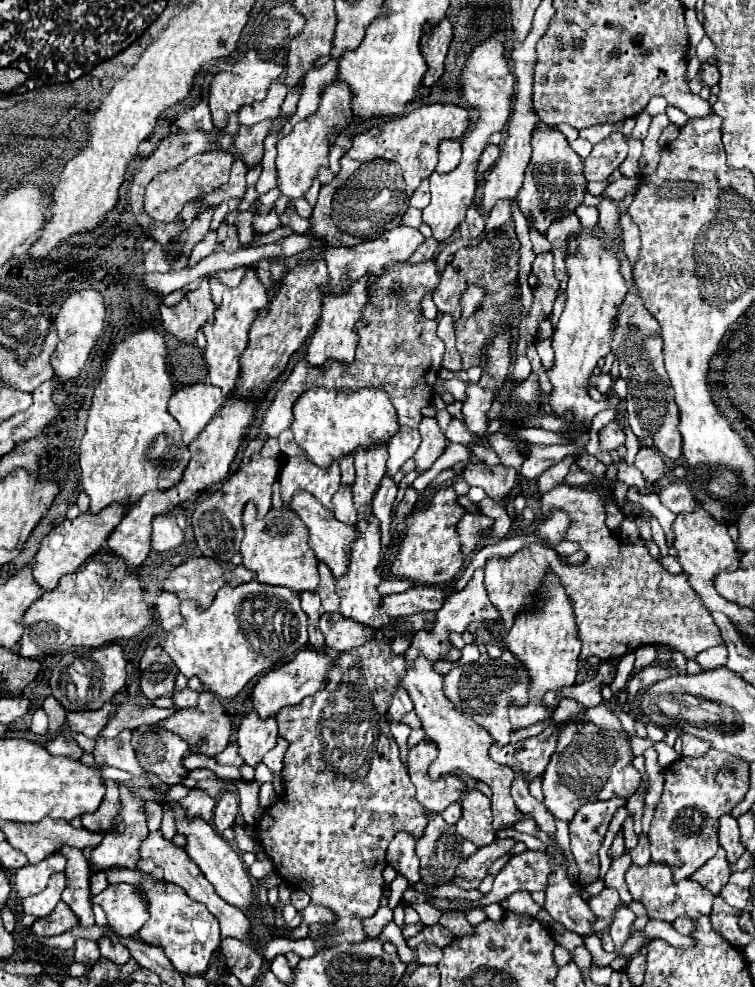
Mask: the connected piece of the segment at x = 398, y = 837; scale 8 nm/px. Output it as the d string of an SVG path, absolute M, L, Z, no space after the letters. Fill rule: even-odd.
M396 833L386 851L388 865L400 871L410 883L418 881L418 869L420 869L420 861L414 853L416 841L418 837L410 837L410 833Z

